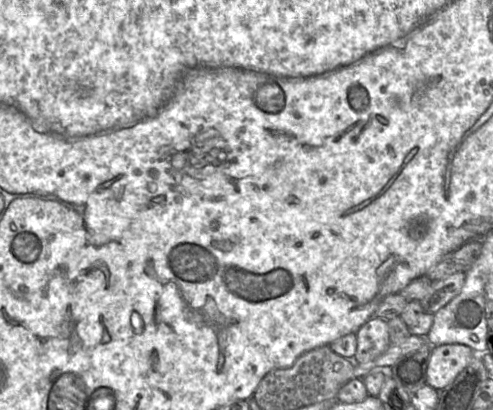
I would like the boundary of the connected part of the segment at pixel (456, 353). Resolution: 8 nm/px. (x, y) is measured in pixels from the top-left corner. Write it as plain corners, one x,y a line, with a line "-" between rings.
459,343
432,346
426,372
426,383
436,390
450,384
467,366
475,352

